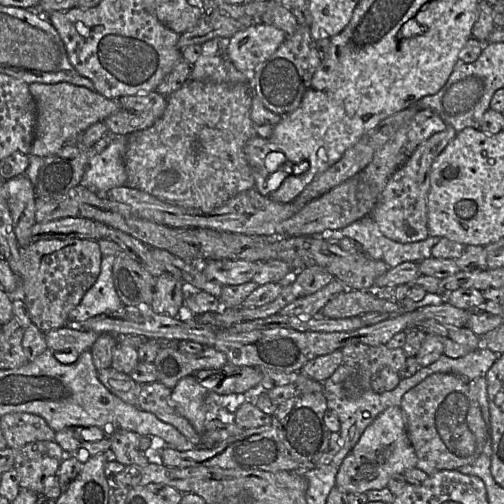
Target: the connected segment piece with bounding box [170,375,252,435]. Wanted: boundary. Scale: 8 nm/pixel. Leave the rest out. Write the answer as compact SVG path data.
M188 375L172 389L170 404L191 423L199 435L203 435L207 423L217 419L219 411L227 409L235 415L238 408L249 399L252 399L252 394L220 395L209 391L201 386L194 375Z

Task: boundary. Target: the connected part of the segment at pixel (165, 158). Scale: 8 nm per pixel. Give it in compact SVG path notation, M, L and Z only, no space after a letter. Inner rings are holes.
M188 80L167 99L160 119L151 127L128 135L124 154L126 186L186 208L210 213L234 195L255 187L255 180L244 153L244 145L255 136L250 117L253 90L248 83L217 83Z

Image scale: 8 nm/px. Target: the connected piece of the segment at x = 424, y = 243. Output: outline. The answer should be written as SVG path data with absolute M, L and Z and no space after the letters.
M365 216L341 229L342 236L356 240L363 251L375 260L384 261L390 268L403 262L420 262L432 257L432 248L441 237L431 236L425 240L400 243L387 238L379 229L373 216Z

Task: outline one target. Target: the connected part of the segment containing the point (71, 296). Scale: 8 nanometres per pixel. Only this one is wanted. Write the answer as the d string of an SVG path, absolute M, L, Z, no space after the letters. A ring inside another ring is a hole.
M90 239L39 240L20 248L21 283L31 321L42 332L67 326L69 313L96 282L102 253L98 241Z

